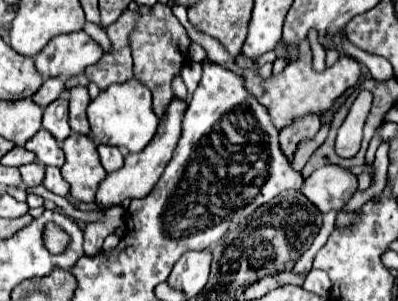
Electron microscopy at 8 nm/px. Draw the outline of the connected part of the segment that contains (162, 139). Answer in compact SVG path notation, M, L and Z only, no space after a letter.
M175 98L169 108L167 108L167 114L161 118L159 122L159 128L157 128L157 134L155 138L151 140L151 144L147 144L147 148L143 148L143 152L139 154L129 154L125 156L125 166L119 168L117 172L111 172L107 174L107 178L101 182L99 186L99 192L95 196L95 204L99 206L97 210L103 212L111 206L117 206L117 204L123 204L125 200L133 200L133 198L143 198L151 192L153 184L159 180L159 176L163 174L167 162L171 160L171 154L175 150L175 144L179 142L179 136L181 136L181 120L183 120L183 114L185 114L185 108L187 104L179 98Z

